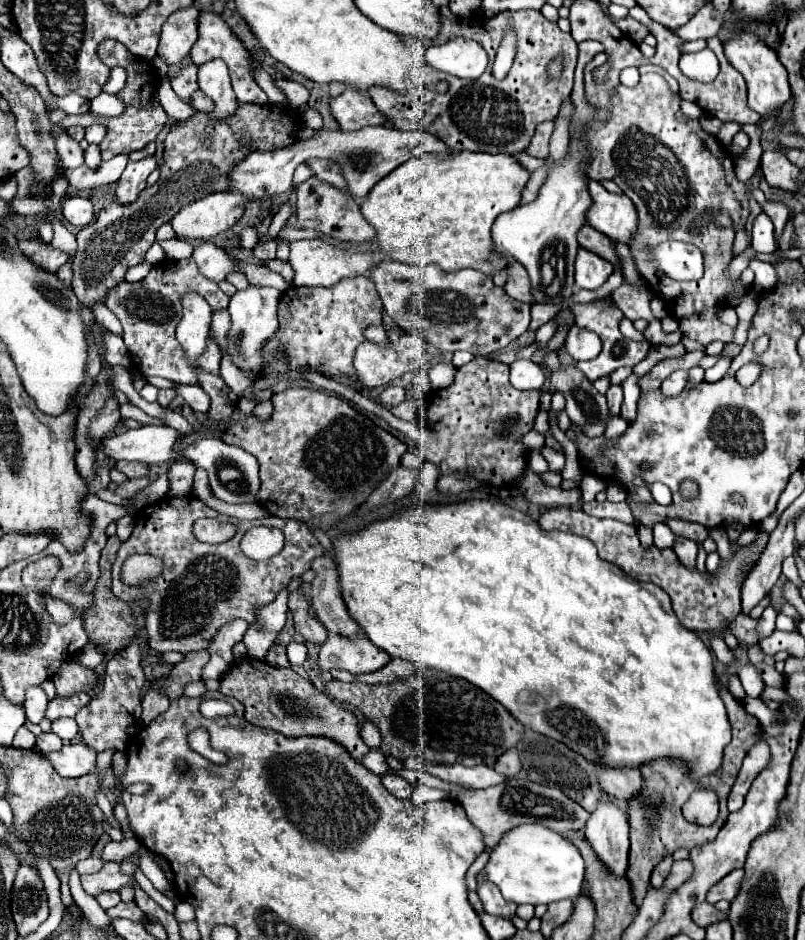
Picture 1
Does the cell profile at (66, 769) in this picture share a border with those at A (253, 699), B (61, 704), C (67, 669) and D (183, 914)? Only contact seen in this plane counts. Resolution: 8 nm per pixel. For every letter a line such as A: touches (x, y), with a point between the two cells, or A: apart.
A: apart
B: apart
C: apart
D: apart

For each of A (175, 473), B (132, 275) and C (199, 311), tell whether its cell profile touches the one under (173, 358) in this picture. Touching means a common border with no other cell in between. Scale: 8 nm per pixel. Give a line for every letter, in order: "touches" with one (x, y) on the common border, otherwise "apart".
A: apart
B: touches (140, 279)
C: touches (179, 322)

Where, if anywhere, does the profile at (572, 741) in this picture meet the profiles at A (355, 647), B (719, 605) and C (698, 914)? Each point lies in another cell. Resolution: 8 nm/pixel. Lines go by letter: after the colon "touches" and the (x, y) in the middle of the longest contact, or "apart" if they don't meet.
A: touches (374, 643)
B: touches (621, 569)
C: apart

